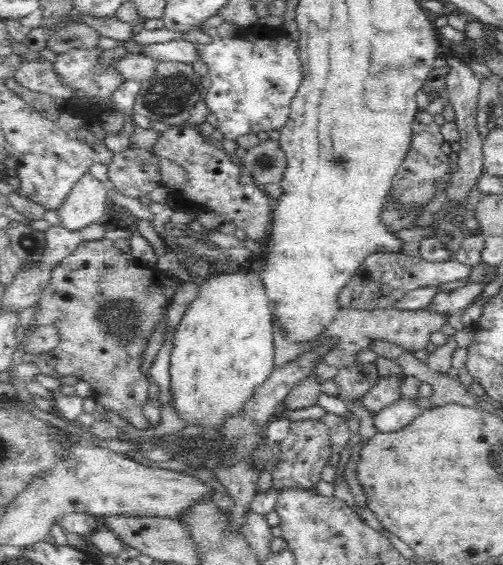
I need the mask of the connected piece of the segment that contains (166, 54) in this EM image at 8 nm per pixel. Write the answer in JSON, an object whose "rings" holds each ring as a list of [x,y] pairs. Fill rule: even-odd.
{"rings":[[[171,40],[171,42],[164,44],[147,45],[142,52],[157,62],[192,64],[200,60],[196,44],[189,42],[189,40]]]}

